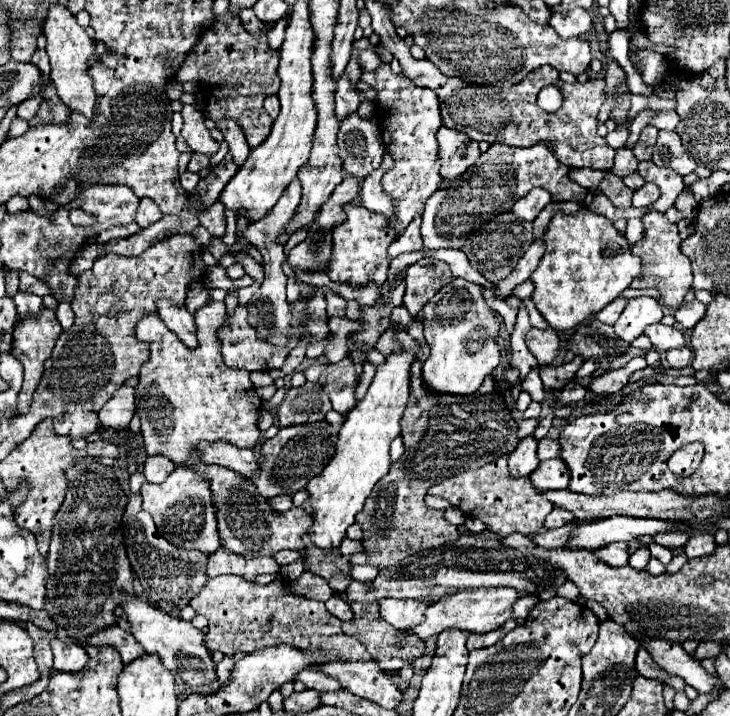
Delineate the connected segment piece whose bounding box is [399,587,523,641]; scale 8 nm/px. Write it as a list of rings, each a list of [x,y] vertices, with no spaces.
[[[475,589],[465,593],[455,593],[449,597],[443,597],[437,605],[429,605],[425,611],[425,621],[411,631],[399,631],[399,637],[415,635],[421,641],[427,641],[433,637],[433,631],[445,631],[445,629],[461,629],[471,633],[488,633],[501,627],[511,617],[513,603],[523,597],[523,593],[517,593],[515,589]]]

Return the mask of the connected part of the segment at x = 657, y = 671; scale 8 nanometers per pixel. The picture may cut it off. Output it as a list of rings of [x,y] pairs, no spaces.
[[[641,647],[639,653],[637,653],[637,671],[639,671],[639,675],[643,675],[643,677],[647,677],[647,679],[657,679],[657,681],[661,681],[663,685],[673,687],[676,692],[683,692],[683,689],[685,689],[685,681],[681,681],[681,677],[669,675],[667,671],[663,671],[663,669],[653,661],[653,657],[649,655],[649,651],[645,651],[645,647]]]

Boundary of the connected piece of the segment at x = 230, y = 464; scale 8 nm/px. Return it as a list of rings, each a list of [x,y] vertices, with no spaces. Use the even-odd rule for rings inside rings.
[[[199,441],[193,451],[199,453],[199,459],[209,465],[221,465],[235,473],[255,473],[257,459],[253,449],[239,449],[229,441]]]

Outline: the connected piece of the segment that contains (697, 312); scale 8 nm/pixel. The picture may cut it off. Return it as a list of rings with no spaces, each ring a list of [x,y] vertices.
[[[691,301],[691,303],[683,303],[677,311],[675,311],[675,319],[685,327],[685,329],[693,329],[695,323],[703,317],[705,313],[705,305],[699,301]]]

